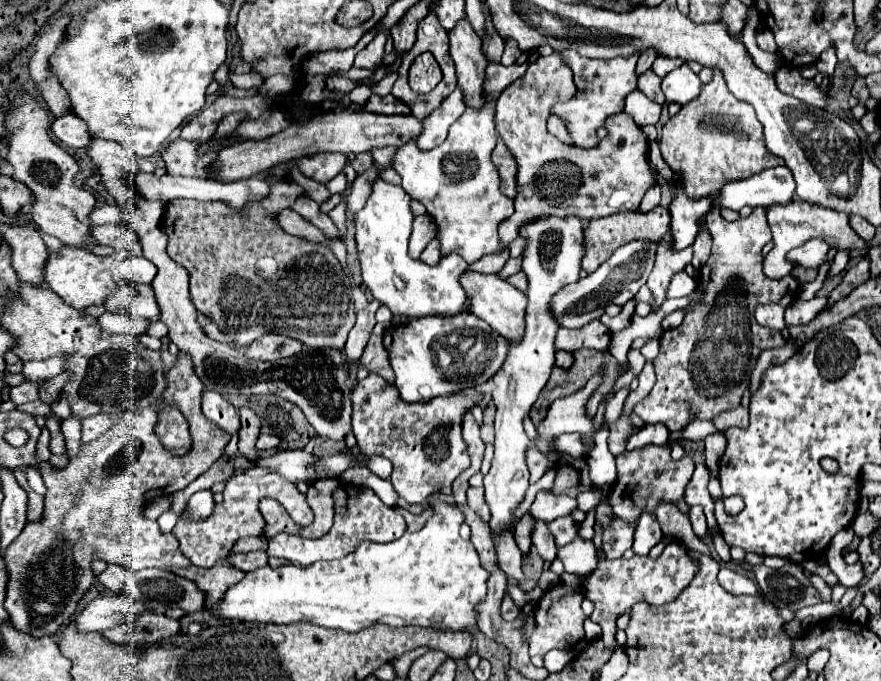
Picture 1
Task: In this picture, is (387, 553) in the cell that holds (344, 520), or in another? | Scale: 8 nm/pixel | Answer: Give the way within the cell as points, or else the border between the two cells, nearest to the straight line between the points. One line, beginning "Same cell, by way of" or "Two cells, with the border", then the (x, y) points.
Two cells, with the border (353, 549), (360, 545), (360, 541), (369, 541), (376, 543), (394, 542), (395, 540), (401, 538), (403, 534), (406, 534), (407, 531)

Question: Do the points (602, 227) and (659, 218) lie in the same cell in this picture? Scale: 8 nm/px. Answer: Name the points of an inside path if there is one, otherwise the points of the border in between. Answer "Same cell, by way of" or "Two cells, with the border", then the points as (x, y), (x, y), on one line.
Same cell, by way of (630, 226)

